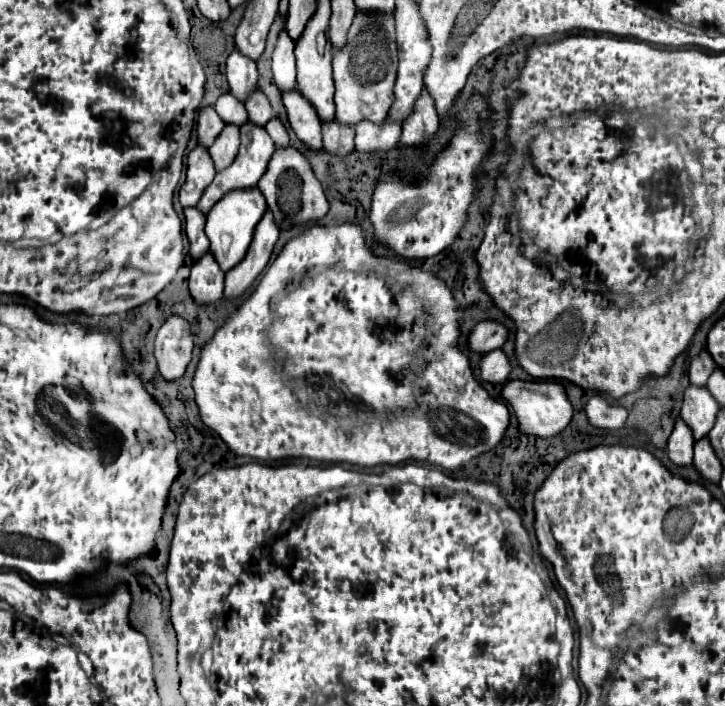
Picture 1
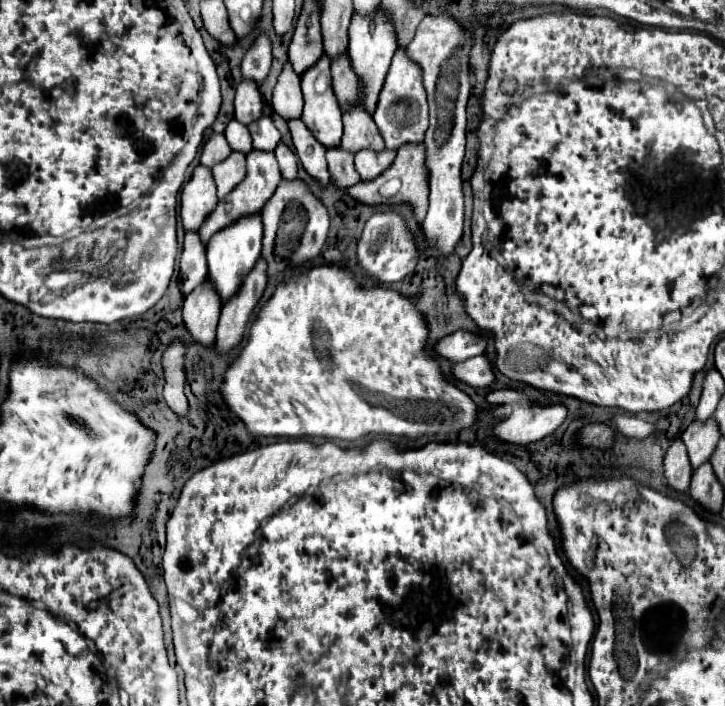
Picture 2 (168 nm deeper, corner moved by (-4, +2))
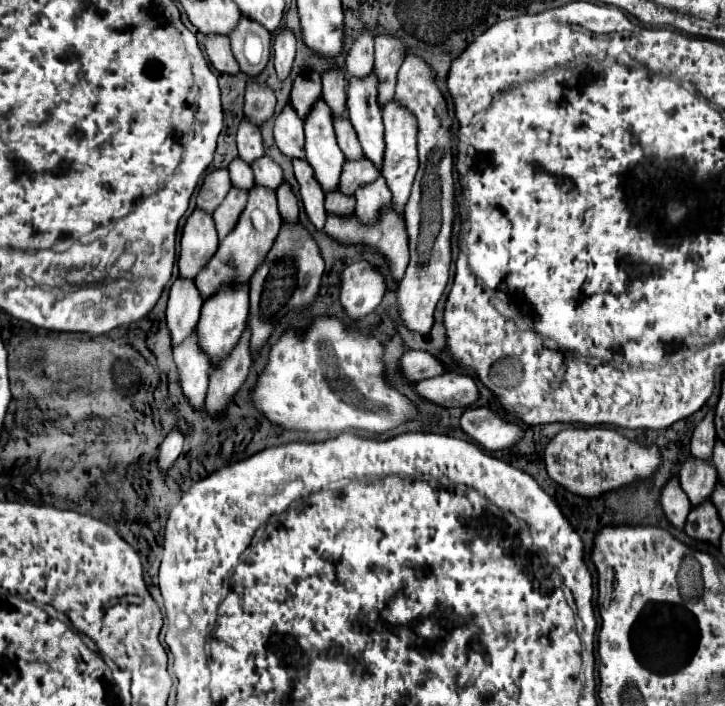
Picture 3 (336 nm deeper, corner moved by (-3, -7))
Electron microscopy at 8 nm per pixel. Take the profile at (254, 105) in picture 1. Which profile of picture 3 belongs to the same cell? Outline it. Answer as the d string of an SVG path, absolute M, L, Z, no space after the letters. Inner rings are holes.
M269 155L259 157L259 161L255 159L255 161L251 163L251 167L253 167L253 173L255 173L255 183L257 183L257 185L265 185L265 187L277 189L277 187L279 187L279 181L283 181L281 167L279 167L277 161L271 159Z

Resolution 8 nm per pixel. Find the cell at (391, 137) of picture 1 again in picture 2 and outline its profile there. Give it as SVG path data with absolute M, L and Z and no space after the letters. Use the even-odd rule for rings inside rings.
M362 150L354 156L354 168L360 174L360 180L368 182L368 180L374 180L376 176L380 176L380 172L384 172L386 168L390 168L394 158L396 158L394 150L384 150L380 154L376 154L372 150Z

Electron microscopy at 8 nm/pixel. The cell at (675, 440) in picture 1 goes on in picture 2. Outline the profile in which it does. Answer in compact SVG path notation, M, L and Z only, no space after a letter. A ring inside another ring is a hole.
M674 440L674 444L668 448L666 458L664 458L664 476L666 482L672 490L676 492L688 492L690 488L690 476L692 476L692 468L690 468L690 460L686 456L686 448L682 444L682 440Z

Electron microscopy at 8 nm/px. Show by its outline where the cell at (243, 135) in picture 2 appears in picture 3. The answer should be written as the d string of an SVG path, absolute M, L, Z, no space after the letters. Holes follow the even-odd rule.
M233 159L229 165L229 173L231 173L231 181L233 185L239 185L241 189L251 189L255 185L253 181L253 173L251 173L251 165L243 163L243 159Z

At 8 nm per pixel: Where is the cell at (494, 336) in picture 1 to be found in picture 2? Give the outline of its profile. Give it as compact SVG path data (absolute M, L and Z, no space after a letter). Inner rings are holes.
M458 330L458 332L438 340L434 350L436 350L438 356L442 356L442 358L446 358L450 362L462 362L462 360L474 358L478 354L484 354L486 342L488 340L482 338L482 336Z

